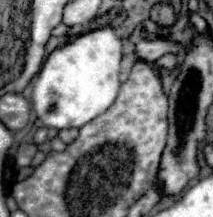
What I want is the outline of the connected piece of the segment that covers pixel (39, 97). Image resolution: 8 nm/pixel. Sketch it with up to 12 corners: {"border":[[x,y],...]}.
{"border":[[104,26],[50,52],[32,108],[80,128],[112,106],[122,40]]}

